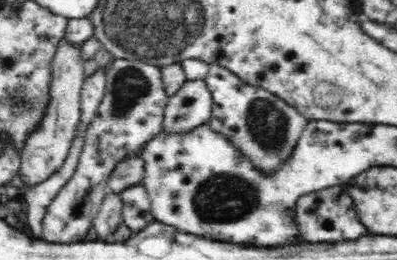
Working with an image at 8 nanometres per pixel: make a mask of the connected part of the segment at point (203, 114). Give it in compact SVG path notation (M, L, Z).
M205 80L186 81L175 95L168 97L164 108L161 132L165 134L184 134L193 128L209 121L212 112L213 100Z

